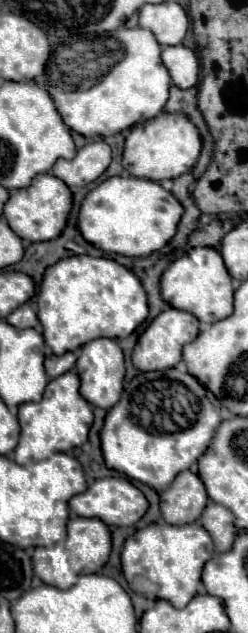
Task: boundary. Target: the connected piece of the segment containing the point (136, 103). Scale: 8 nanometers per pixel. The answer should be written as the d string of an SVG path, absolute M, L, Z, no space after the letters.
M140 26L120 28L108 36L92 38L90 46L88 46L88 40L78 40L78 42L74 40L74 42L62 42L62 44L64 46L58 46L48 62L46 76L42 78L42 86L50 92L58 114L62 116L64 124L70 130L74 130L86 138L112 136L112 134L120 134L122 130L128 130L130 126L134 126L138 122L154 118L164 108L164 104L168 100L170 74L160 60L162 48L150 30L144 30Z

